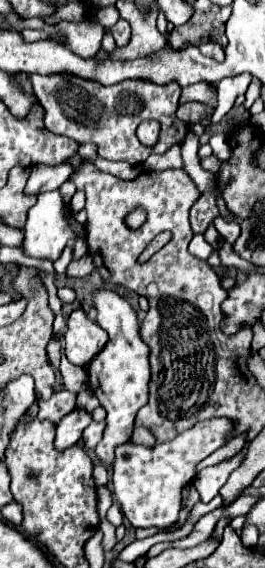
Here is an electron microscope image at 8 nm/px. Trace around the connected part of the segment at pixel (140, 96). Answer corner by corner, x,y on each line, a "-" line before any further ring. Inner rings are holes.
31,74
29,76
35,96
45,108
45,128
53,134
83,142
95,142
97,154
107,160
125,160
129,164
145,162
153,152
163,154
169,146
181,144
187,126
177,120
175,110
181,96
181,86
177,82
153,84
147,80
123,80
113,86
103,86
95,80
81,78
75,74
-
143,120
157,120
161,124
159,140
155,146
145,146
135,136
137,126

